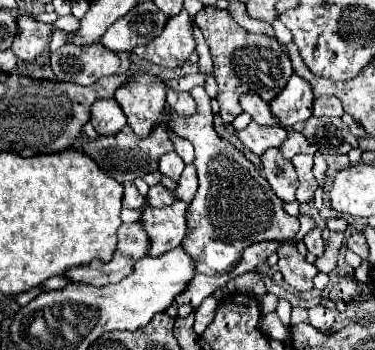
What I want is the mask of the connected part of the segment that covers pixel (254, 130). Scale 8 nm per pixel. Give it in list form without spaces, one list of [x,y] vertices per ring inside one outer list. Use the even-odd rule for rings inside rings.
[[[251,122],[245,130],[239,130],[237,136],[251,152],[261,156],[269,148],[279,148],[281,142],[285,142],[287,130],[281,126],[259,126],[257,122]]]

